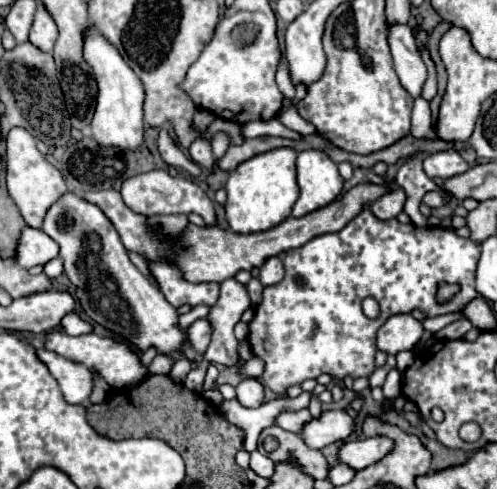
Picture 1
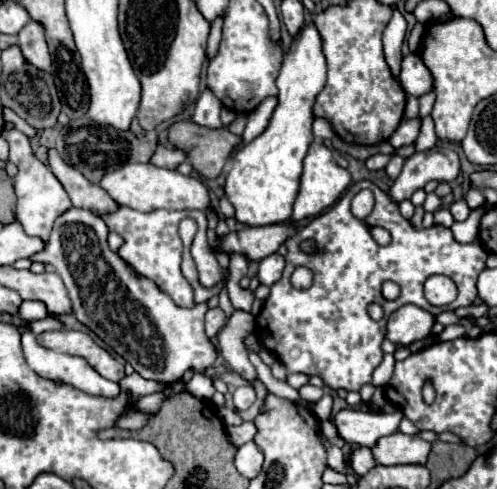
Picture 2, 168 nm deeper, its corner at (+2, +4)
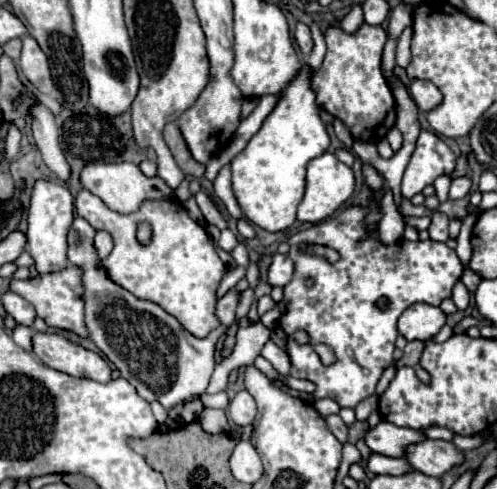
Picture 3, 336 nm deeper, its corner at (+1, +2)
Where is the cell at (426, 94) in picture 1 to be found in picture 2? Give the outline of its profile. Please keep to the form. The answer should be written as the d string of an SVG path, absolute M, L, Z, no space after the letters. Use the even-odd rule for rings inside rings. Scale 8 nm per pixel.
M426 116L426 118L422 120L422 130L420 130L420 136L418 136L414 148L416 148L418 152L430 150L430 148L436 146L436 142L438 142L438 138L436 138L436 132L434 132L434 122L432 122L430 116Z

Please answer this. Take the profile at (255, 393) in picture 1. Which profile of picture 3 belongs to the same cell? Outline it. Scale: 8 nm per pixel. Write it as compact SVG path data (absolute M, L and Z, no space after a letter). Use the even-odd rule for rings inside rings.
M241 390L235 394L235 398L229 402L229 416L237 426L249 426L253 424L257 414L257 406L253 396L247 390Z

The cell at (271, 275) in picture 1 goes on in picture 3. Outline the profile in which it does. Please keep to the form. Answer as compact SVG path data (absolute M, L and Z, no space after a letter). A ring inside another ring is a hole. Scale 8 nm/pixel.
M275 254L269 266L269 284L271 286L285 286L293 276L293 260L283 254Z

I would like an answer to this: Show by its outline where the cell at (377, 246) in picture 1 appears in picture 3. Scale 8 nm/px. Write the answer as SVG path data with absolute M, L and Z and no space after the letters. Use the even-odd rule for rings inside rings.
M347 208L335 218L315 224L309 230L297 232L289 238L289 256L295 262L295 276L283 288L283 300L289 304L289 308L281 316L279 326L289 334L287 346L291 376L315 384L313 400L331 398L341 408L355 408L361 400L373 396L383 370L393 366L395 338L399 336L397 320L403 310L415 302L439 306L443 298L451 296L453 284L463 274L461 260L447 244L433 240L401 240L385 246L379 242L377 234L365 234L363 218L367 210L369 208ZM301 244L329 246L341 254L341 260L331 264L323 256L299 254ZM307 278L313 280L313 286L305 286ZM383 296L389 298L389 308L385 312L375 306L375 302ZM295 330L305 330L309 334L309 342L297 344L291 338ZM319 342L335 350L337 362L333 366L321 364L317 352L313 350L313 346Z

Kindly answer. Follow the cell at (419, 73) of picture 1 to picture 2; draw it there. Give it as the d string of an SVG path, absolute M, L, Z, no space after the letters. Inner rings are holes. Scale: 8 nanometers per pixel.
M408 54L402 58L402 68L400 68L400 84L406 94L420 98L432 88L432 78L430 70L422 62L418 54Z

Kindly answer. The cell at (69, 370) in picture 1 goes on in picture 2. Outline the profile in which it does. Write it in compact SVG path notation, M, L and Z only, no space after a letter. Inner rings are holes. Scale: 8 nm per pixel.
M24 332L24 334L22 334L22 344L24 344L24 358L26 358L28 366L30 366L36 374L40 374L42 378L70 384L70 386L74 386L74 388L86 392L86 394L92 394L92 396L102 396L102 398L116 398L116 396L120 396L120 386L118 386L116 382L106 380L104 376L96 374L96 370L92 370L92 366L88 366L88 362L84 362L84 358L48 350L48 348L44 348L44 346L40 346L40 344L36 342L36 336L34 336L32 332Z

